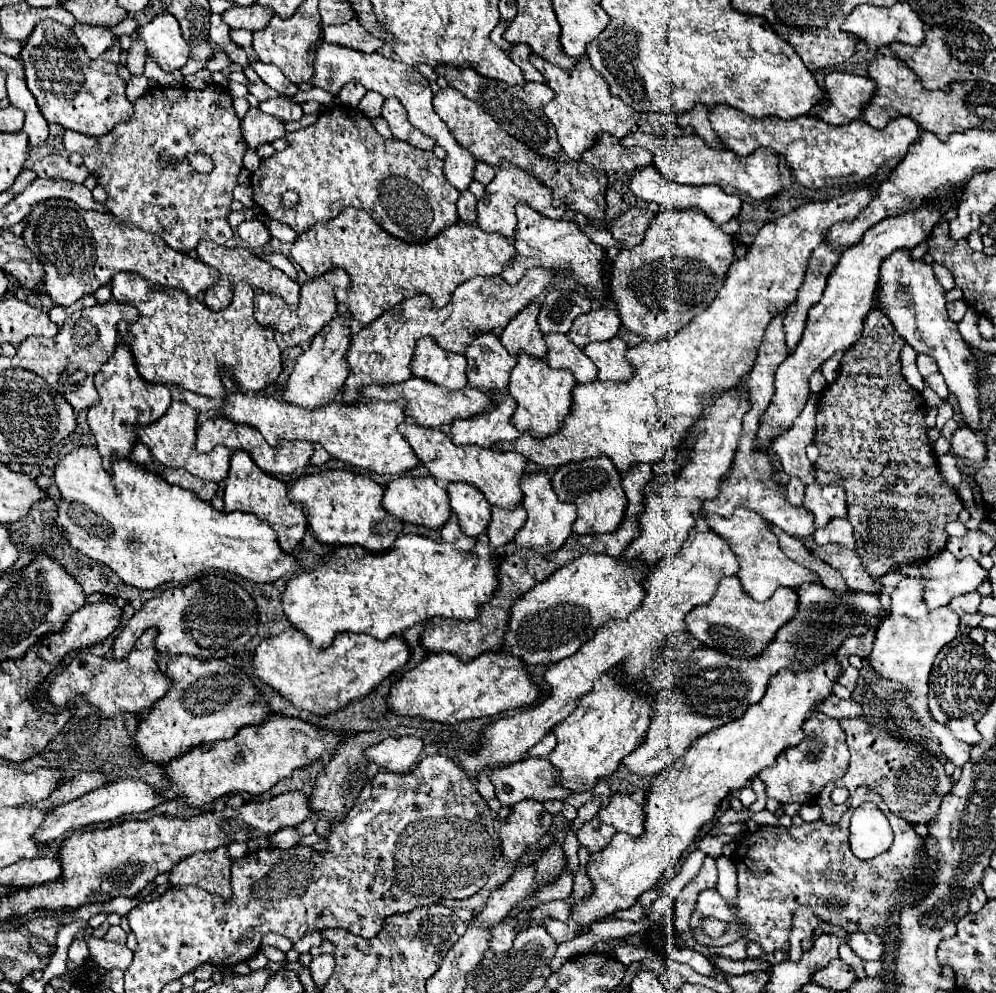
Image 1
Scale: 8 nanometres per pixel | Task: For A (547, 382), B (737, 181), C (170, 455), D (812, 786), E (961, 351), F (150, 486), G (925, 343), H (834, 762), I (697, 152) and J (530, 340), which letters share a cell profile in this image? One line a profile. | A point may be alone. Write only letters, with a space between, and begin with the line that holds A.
A
B I
C
D H
E G
F
J

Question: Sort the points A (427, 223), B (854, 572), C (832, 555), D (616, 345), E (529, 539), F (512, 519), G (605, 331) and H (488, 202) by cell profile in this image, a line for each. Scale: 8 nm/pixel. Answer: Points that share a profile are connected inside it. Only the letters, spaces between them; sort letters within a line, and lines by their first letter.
A
B C
D
E
F
G
H

